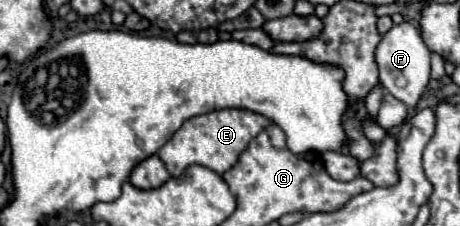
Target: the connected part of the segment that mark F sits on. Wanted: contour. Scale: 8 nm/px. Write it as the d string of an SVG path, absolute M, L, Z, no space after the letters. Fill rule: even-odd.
M409 22L393 26L379 42L375 58L379 64L379 80L383 88L389 90L401 102L405 102L409 108L415 108L419 96L423 94L429 82L429 72L431 72L431 52L423 44L419 30Z

